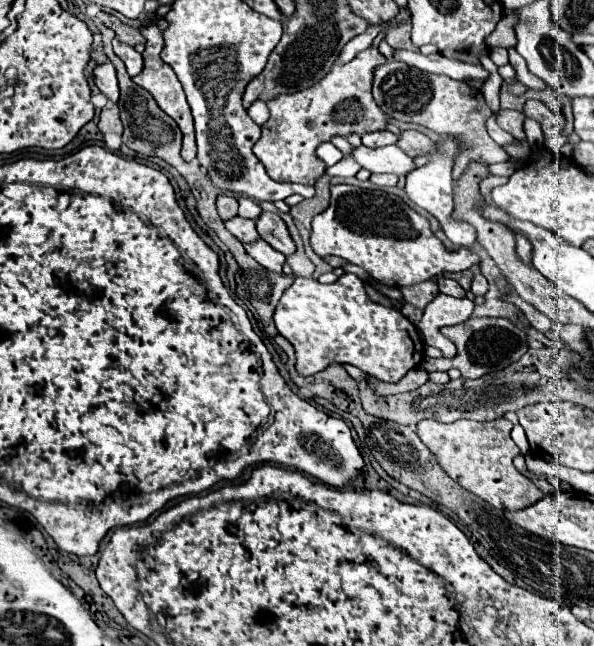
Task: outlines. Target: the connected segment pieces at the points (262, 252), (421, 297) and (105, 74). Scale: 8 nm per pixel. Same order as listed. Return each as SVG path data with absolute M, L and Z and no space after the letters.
M258 240L256 244L246 244L244 246L246 252L250 256L254 256L254 260L258 264L262 264L266 270L272 270L272 272L282 272L284 264L286 264L286 256L280 254L278 250L274 250L270 244L266 244L264 240Z
M428 280L428 282L422 282L422 284L414 284L414 286L408 286L408 288L400 288L404 300L420 310L424 310L424 306L438 294L438 286L434 280Z
M112 62L100 64L100 66L94 70L94 82L96 82L96 86L100 88L100 92L102 92L108 100L118 102L118 98L120 98L120 88L118 88L116 70L114 70Z

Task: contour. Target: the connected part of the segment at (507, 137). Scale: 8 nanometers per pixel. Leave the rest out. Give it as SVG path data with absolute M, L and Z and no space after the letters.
M494 116L488 118L488 122L486 122L486 130L488 130L488 136L490 136L495 142L498 142L502 147L517 141L512 134L506 132L506 130L502 130L502 128L496 124Z

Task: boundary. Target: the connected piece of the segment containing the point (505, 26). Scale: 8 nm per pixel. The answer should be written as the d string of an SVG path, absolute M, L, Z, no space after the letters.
M504 12L500 24L496 26L496 30L486 38L486 44L490 48L502 46L502 48L512 48L516 44L516 36L514 36L514 24L518 20L516 12Z

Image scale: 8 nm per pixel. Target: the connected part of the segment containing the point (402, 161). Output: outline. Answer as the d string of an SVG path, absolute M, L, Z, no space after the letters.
M360 144L358 148L352 148L350 158L354 158L362 168L370 172L392 172L398 176L406 176L416 166L412 164L412 158L408 158L398 146L386 146L386 148L366 148Z

